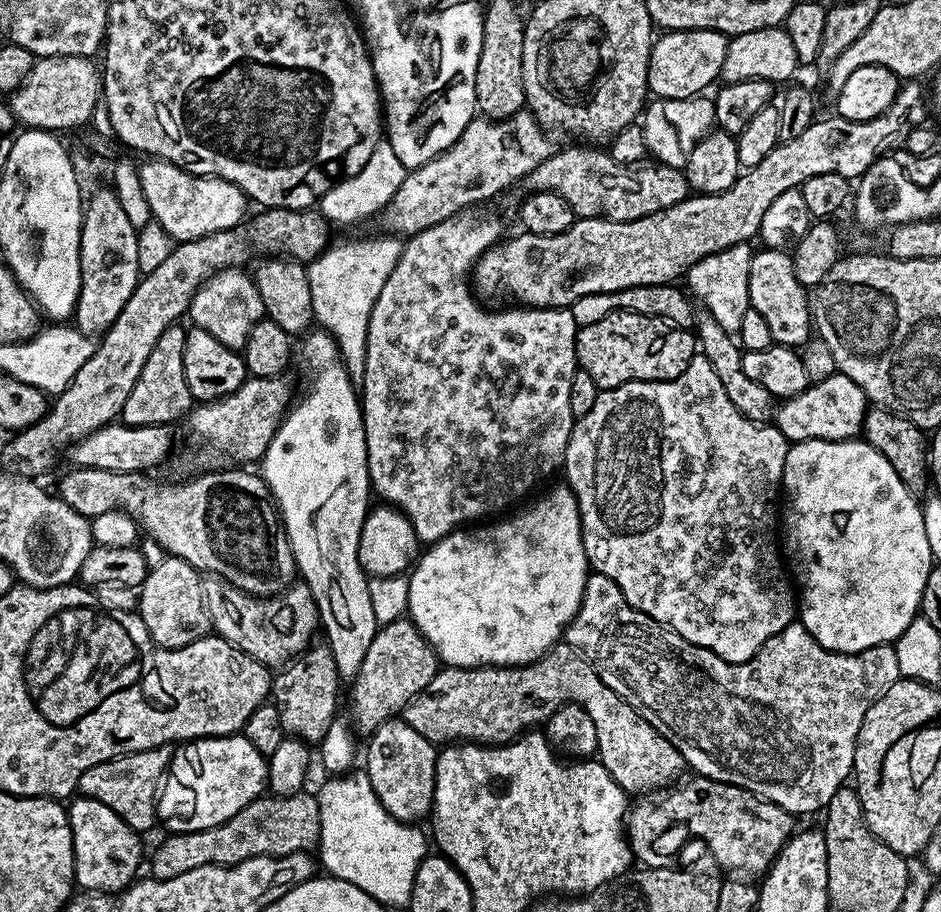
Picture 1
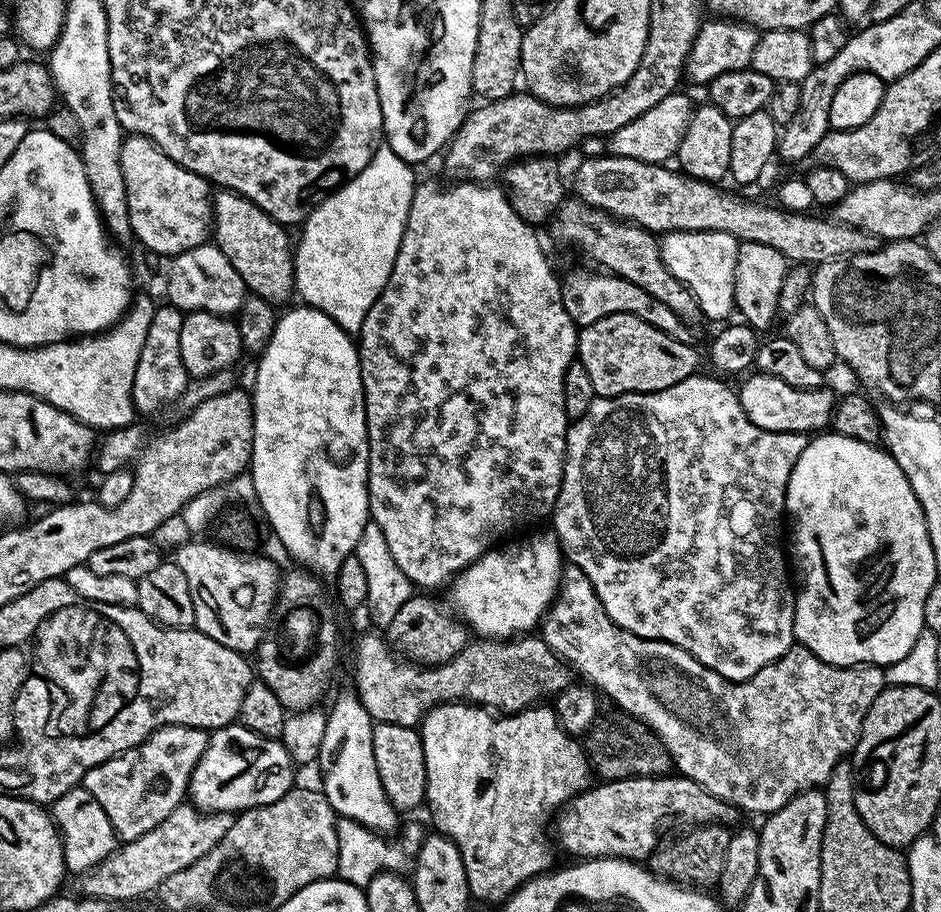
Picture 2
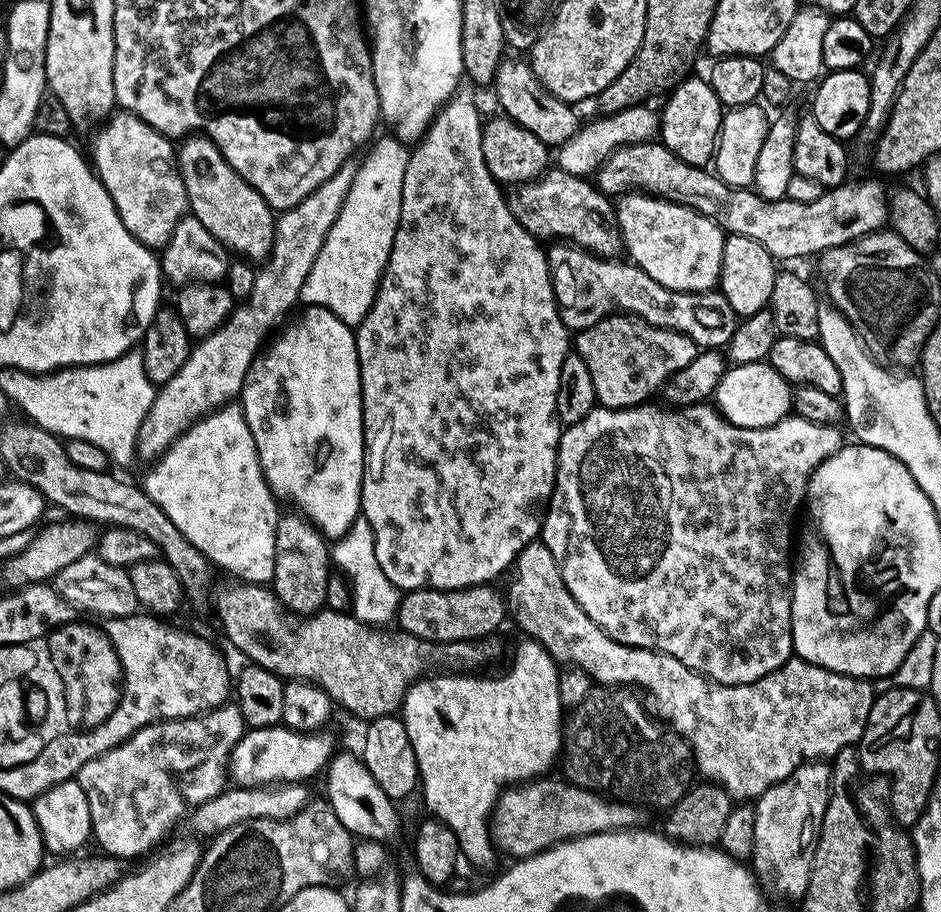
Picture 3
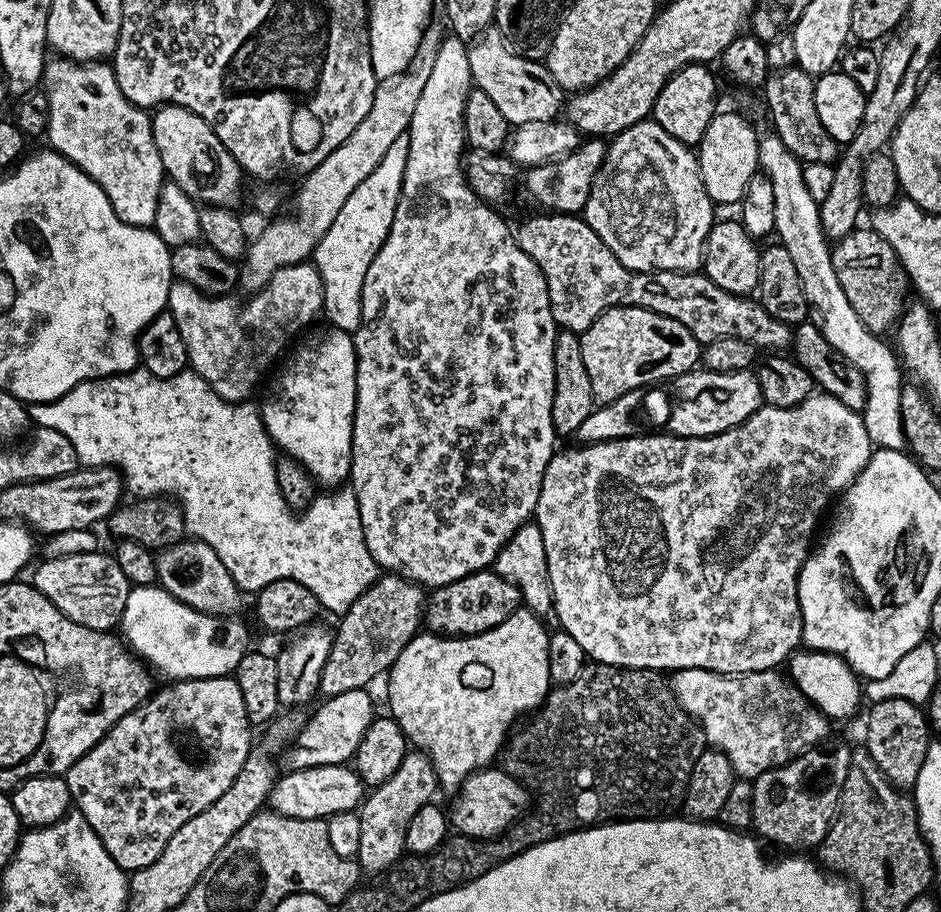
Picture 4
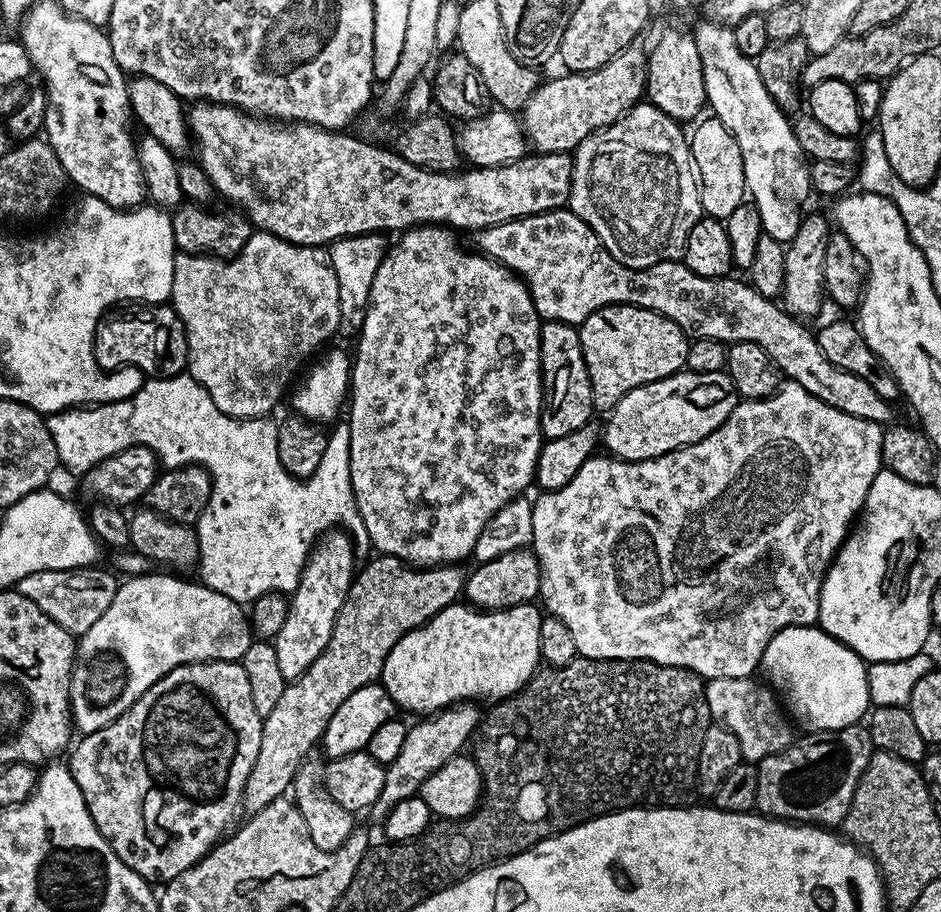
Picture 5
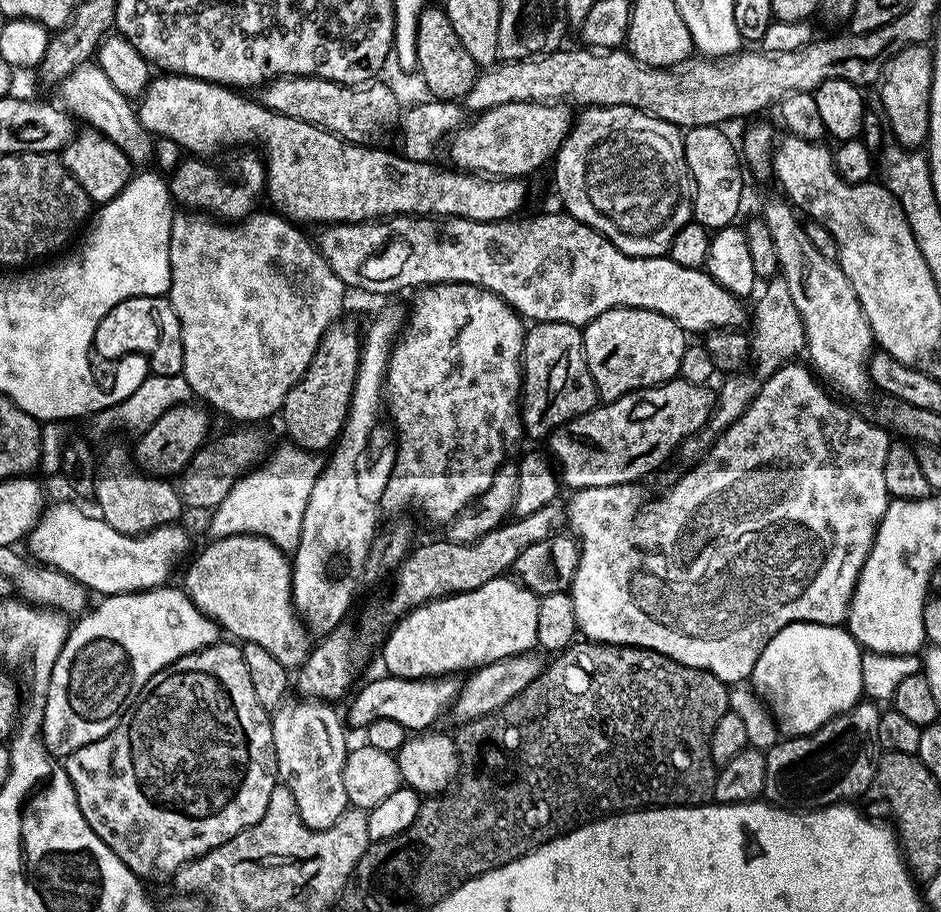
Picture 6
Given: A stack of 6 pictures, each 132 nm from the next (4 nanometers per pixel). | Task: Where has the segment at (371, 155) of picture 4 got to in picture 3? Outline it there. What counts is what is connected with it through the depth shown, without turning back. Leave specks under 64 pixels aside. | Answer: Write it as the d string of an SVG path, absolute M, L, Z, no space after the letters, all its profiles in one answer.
M355 163L343 164L335 174L326 178L326 182L322 182L322 186L306 194L298 206L283 209L276 216L272 249L267 260L255 269L254 288L249 296L233 307L232 313L226 322L222 322L222 326L218 326L218 330L197 339L191 345L182 370L178 370L170 382L159 385L154 402L138 430L136 451L141 457L163 456L171 444L176 443L177 438L201 416L215 412L239 397L246 374L262 345L273 329L289 315L287 312L297 307L306 274L310 274L310 266L314 266L314 258L318 258L318 250L322 250L322 242L326 242L326 234L330 234L334 218L338 218L342 202L346 202L356 169Z

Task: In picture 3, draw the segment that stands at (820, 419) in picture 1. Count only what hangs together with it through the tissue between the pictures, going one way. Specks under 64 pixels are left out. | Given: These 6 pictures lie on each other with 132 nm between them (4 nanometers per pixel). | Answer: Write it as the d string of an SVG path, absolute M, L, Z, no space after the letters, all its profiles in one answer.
M765 361L732 364L717 384L714 407L724 419L739 428L765 428L774 426L793 411L794 388L774 366Z

